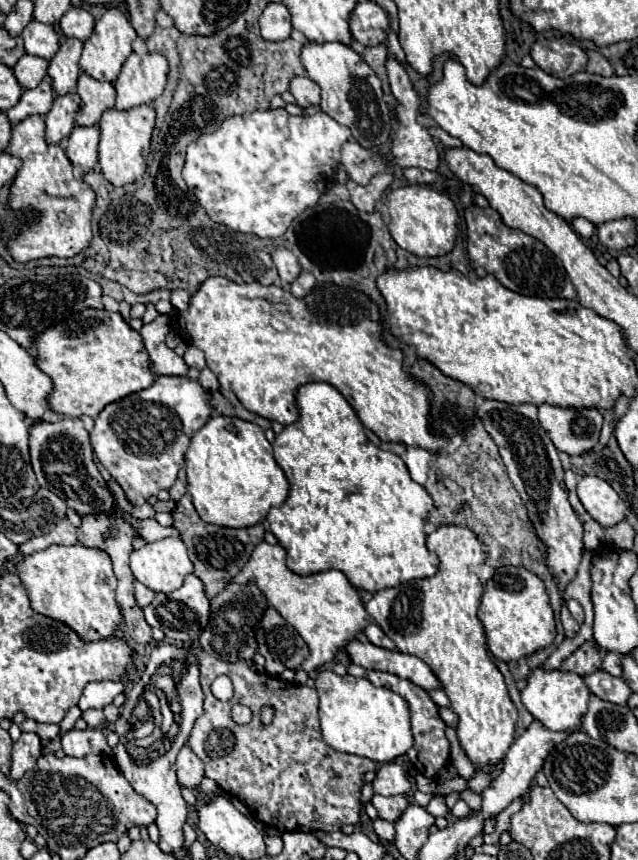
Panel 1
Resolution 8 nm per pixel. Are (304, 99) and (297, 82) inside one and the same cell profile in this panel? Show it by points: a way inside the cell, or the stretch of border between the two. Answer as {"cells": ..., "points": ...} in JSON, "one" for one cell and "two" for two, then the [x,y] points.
{"cells":"one","points":[[300,92]]}

